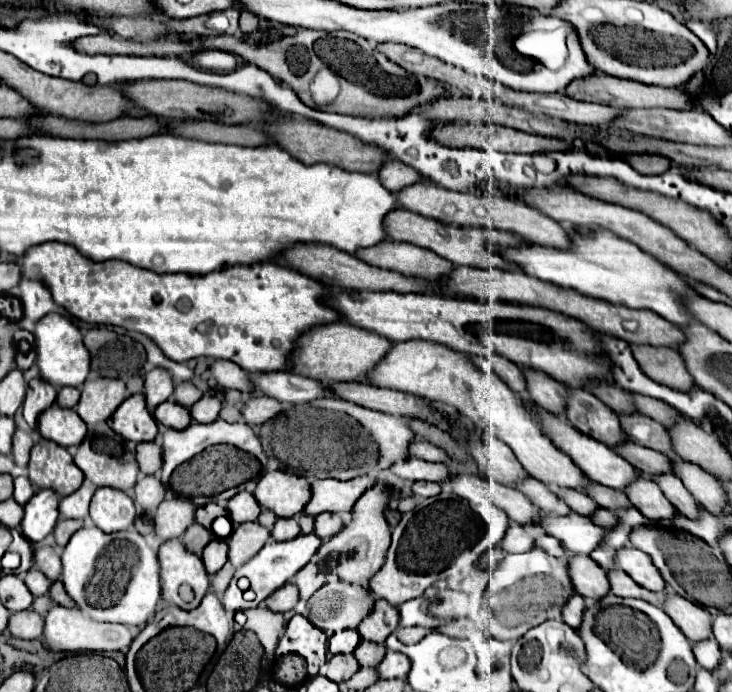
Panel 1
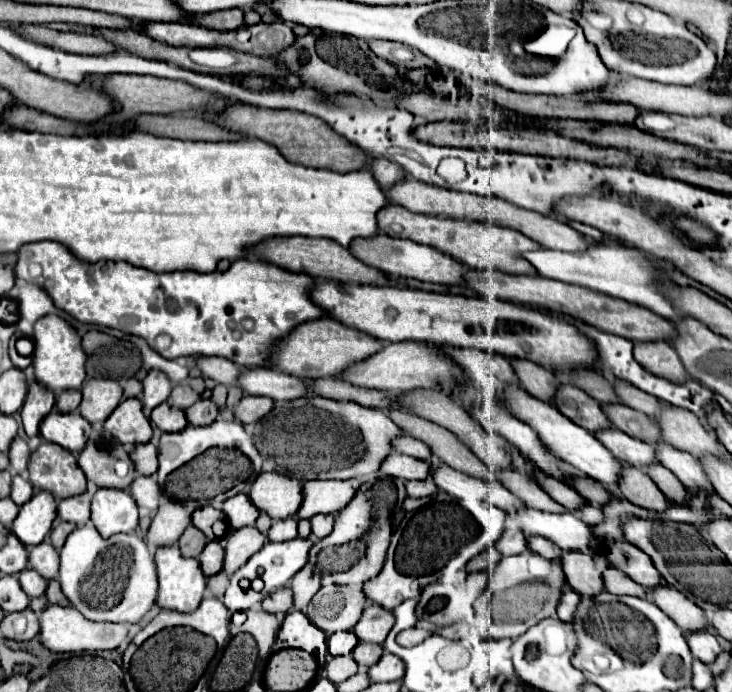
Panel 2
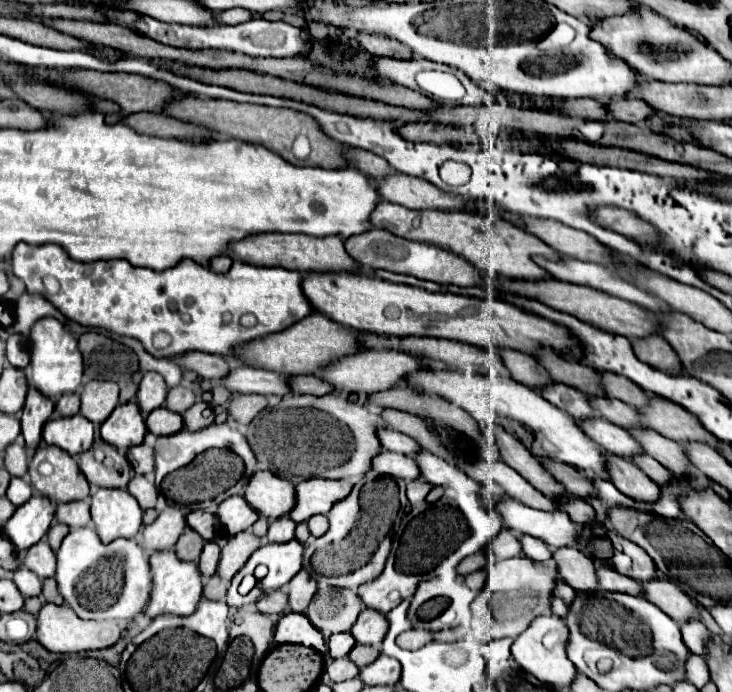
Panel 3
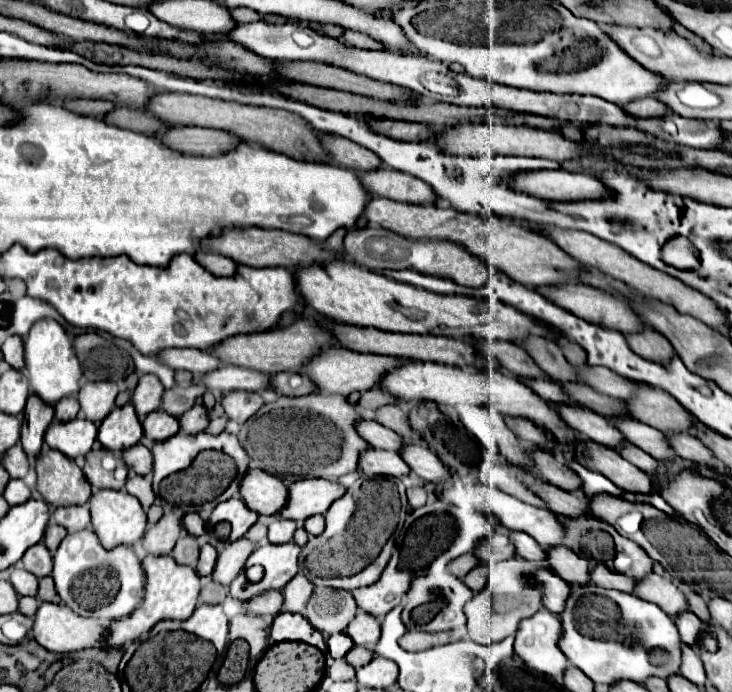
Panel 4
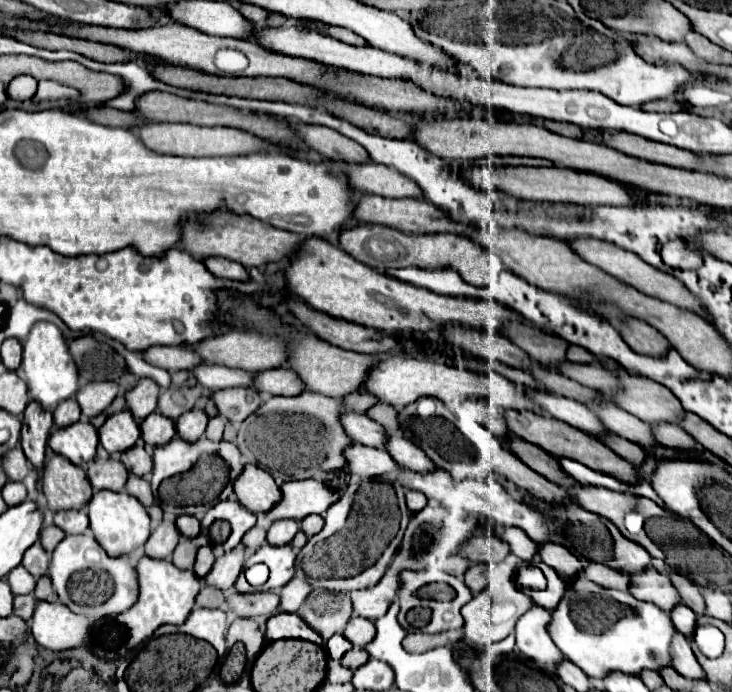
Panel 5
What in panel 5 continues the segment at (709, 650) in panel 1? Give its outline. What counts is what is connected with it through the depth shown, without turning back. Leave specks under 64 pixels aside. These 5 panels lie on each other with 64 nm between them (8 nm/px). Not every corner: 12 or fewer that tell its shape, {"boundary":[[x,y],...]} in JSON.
{"boundary":[[676,604],[670,620],[684,636],[690,636],[696,626],[696,614]]}

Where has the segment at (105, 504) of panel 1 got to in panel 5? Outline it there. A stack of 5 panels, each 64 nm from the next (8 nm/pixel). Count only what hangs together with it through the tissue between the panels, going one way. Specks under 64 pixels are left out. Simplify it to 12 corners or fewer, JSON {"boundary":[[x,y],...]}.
{"boundary":[[100,490],[90,530],[108,556],[126,556],[150,536],[146,508],[128,492]]}

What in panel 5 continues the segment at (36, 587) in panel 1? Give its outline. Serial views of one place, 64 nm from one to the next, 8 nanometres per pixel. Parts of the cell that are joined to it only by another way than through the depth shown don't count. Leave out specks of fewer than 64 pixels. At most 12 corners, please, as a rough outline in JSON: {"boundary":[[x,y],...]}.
{"boundary":[[24,566],[10,572],[12,594],[32,594],[36,578]]}

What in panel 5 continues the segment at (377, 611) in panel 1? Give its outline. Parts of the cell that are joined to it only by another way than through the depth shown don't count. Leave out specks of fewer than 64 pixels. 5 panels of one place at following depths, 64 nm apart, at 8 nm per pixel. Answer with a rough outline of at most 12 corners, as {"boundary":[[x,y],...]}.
{"boundary":[[352,616],[344,636],[364,648],[374,638],[374,622]]}

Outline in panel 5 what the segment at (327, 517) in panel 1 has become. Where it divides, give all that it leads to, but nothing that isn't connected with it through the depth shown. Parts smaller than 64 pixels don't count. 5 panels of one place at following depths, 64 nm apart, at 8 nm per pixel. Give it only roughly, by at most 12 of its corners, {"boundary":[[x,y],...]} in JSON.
{"boundary":[[306,516],[300,526],[306,536],[314,536],[322,530],[324,518]]}

